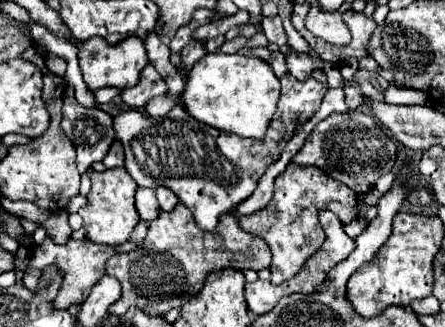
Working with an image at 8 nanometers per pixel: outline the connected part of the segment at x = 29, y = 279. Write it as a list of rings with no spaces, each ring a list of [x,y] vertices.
[[[46,237],[42,245],[36,245],[36,247],[32,249],[32,253],[30,253],[30,263],[28,263],[26,271],[24,271],[24,279],[22,279],[22,281],[24,281],[24,285],[26,285],[28,289],[34,291],[36,285],[38,285],[38,279],[40,279],[42,269],[48,267],[48,265],[60,265],[60,269],[64,271],[64,283],[62,283],[60,295],[56,297],[54,305],[56,305],[56,309],[68,309],[68,307],[74,305],[74,303],[86,301],[86,297],[90,295],[90,289],[98,283],[98,279],[100,279],[102,275],[106,275],[106,269],[104,269],[104,267],[106,267],[106,261],[108,261],[110,257],[112,257],[112,251],[110,251],[108,245],[96,245],[96,243],[88,241],[88,239],[76,241],[76,239],[72,239],[72,237],[70,237],[70,241],[66,241],[64,245],[58,245],[58,243],[50,241],[50,237]]]

